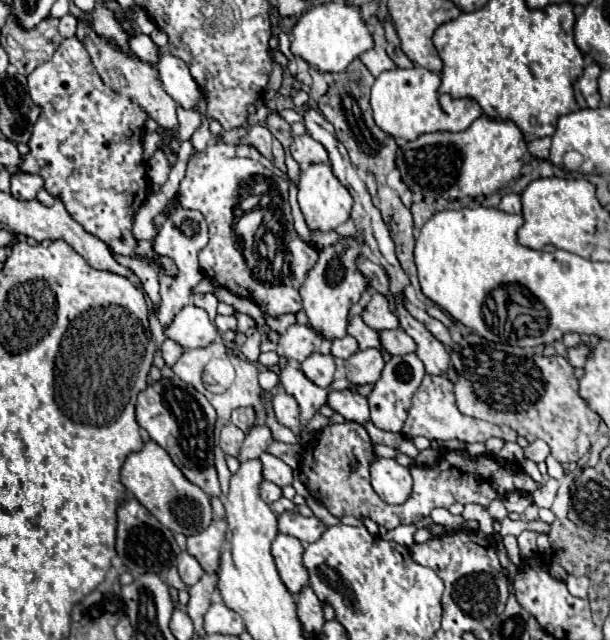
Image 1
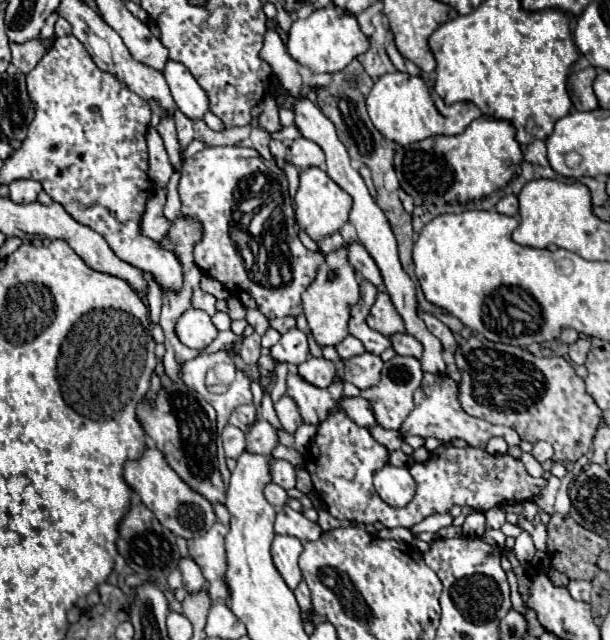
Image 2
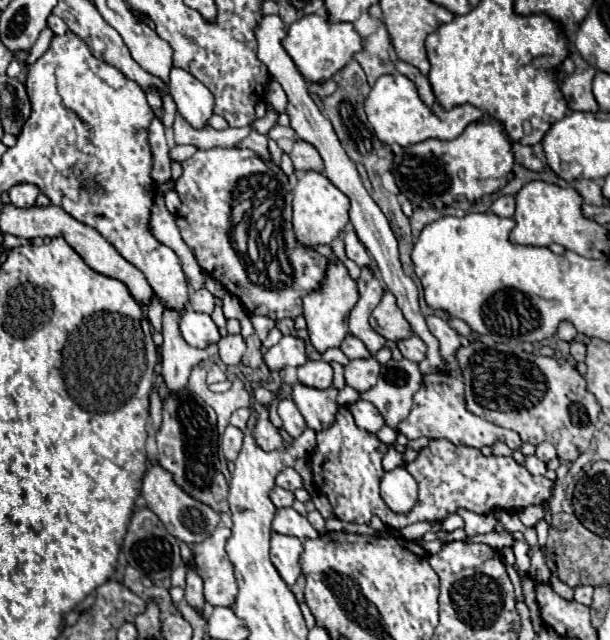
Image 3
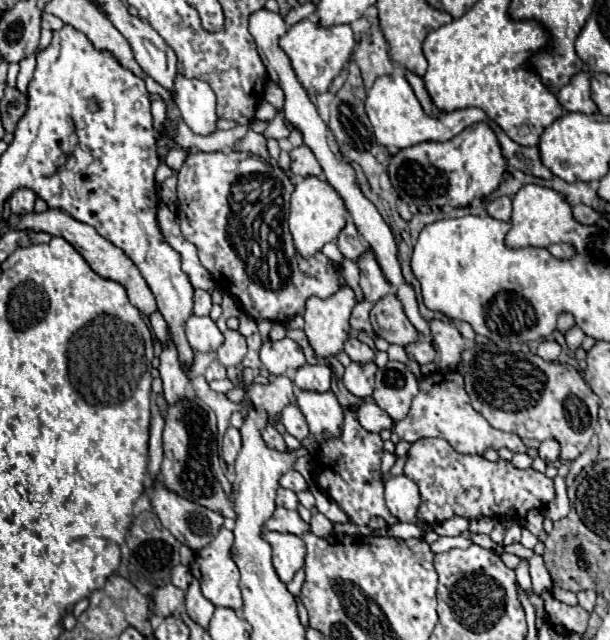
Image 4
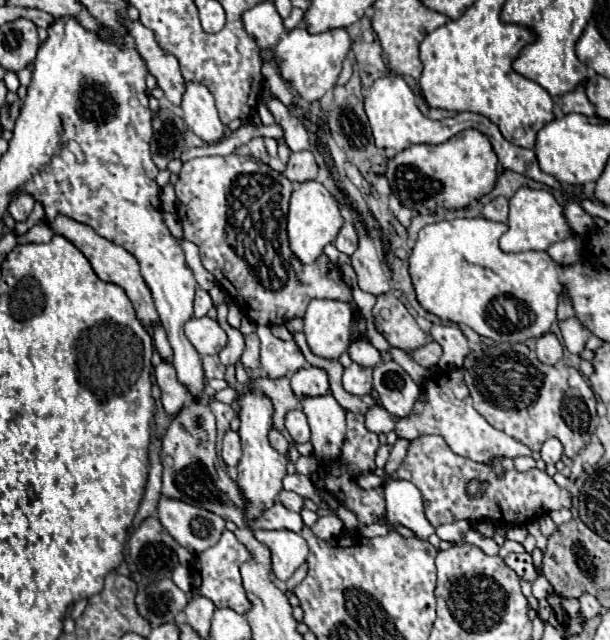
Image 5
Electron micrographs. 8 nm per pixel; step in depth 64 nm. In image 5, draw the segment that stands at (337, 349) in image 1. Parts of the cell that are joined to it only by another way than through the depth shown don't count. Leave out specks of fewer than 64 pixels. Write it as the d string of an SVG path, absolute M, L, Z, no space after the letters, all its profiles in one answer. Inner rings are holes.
M360 338L358 342L352 342L350 348L348 348L348 354L350 354L350 358L352 358L356 364L360 364L360 366L370 366L370 368L374 368L376 364L382 362L380 352L378 352L366 338Z

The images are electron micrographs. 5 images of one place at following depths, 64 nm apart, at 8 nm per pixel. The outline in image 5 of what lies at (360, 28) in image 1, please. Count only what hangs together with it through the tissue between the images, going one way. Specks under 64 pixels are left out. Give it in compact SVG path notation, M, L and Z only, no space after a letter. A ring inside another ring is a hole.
M300 26L294 28L292 32L286 32L278 40L274 56L282 80L290 84L290 88L300 96L300 100L310 104L320 100L328 90L334 88L348 50L350 50L350 36L346 30L336 28L324 34L310 34L304 26Z

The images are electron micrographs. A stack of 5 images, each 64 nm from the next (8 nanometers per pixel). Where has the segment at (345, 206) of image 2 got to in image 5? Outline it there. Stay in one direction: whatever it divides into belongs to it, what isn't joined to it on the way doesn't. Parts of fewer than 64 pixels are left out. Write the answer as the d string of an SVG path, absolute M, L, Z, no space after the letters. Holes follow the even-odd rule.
M302 182L294 186L292 198L290 198L290 212L288 212L288 242L292 254L302 264L312 264L324 250L326 244L332 244L338 236L342 214L338 208L338 202L334 196L318 182Z

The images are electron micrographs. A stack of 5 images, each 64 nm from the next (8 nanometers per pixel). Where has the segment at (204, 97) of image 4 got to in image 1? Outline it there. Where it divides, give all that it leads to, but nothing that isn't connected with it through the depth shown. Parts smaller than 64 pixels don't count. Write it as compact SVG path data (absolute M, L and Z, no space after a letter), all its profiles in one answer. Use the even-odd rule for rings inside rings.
M160 50L160 60L154 64L154 68L160 74L160 80L166 88L166 92L182 106L198 110L200 104L200 88L194 82L186 62L180 58L174 58L168 50Z

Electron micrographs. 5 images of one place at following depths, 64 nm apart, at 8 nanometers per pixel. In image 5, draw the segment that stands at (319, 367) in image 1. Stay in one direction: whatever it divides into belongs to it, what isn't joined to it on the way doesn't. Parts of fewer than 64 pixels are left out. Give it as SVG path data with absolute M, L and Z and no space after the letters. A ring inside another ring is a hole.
M306 366L292 374L290 384L292 384L292 392L296 394L298 400L328 394L328 376L322 368Z

